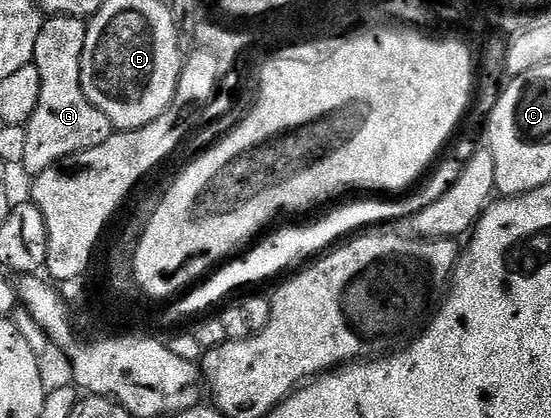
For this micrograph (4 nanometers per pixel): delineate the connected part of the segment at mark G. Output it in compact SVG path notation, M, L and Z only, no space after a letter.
M50 16L43 19L40 38L36 38L36 50L32 63L40 70L40 102L32 114L32 118L24 126L28 134L28 142L24 149L21 167L30 171L31 177L39 176L44 170L55 167L65 156L77 157L89 148L100 146L112 134L110 120L88 98L82 89L82 55L86 41L87 21L80 16Z

